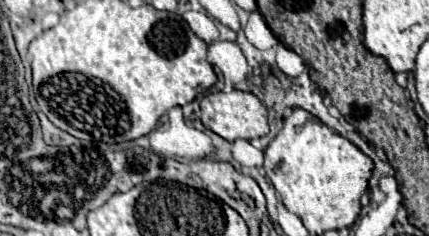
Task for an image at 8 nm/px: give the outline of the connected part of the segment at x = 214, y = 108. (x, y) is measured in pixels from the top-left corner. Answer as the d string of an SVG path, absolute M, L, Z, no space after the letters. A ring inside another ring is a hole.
M232 90L232 92L206 94L200 100L200 110L202 110L200 120L202 120L204 128L216 132L218 136L222 136L228 142L234 142L238 138L254 140L254 138L260 138L260 136L268 134L268 112L252 92Z

